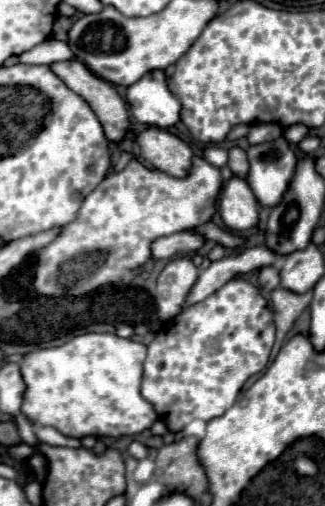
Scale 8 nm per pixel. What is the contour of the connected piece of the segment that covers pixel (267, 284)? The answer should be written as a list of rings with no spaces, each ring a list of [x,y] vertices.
[[[264,267],[258,273],[258,287],[262,291],[272,291],[280,285],[280,277],[278,277],[278,267]]]

